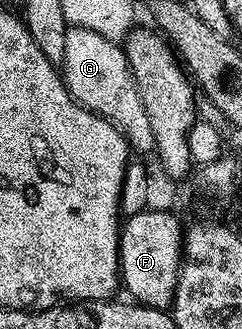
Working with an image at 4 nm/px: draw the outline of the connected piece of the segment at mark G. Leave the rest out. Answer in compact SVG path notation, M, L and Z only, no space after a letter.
M70 26L66 38L59 73L65 79L65 87L74 102L106 118L119 133L125 135L136 153L137 150L141 154L148 150L150 153L154 149L151 120L147 120L137 81L133 78L133 69L129 67L129 57L125 55L124 49L114 39L99 36L99 32L91 32L91 28Z

